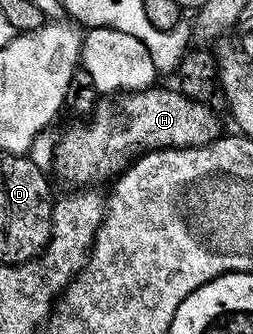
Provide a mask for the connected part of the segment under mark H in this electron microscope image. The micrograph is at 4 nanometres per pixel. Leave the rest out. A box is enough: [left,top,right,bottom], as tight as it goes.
[55,85,223,189]

